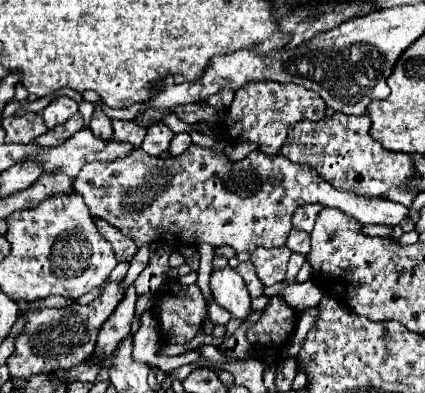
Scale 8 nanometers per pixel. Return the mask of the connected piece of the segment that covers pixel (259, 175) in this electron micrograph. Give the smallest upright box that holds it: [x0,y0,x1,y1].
[74,144,408,254]

